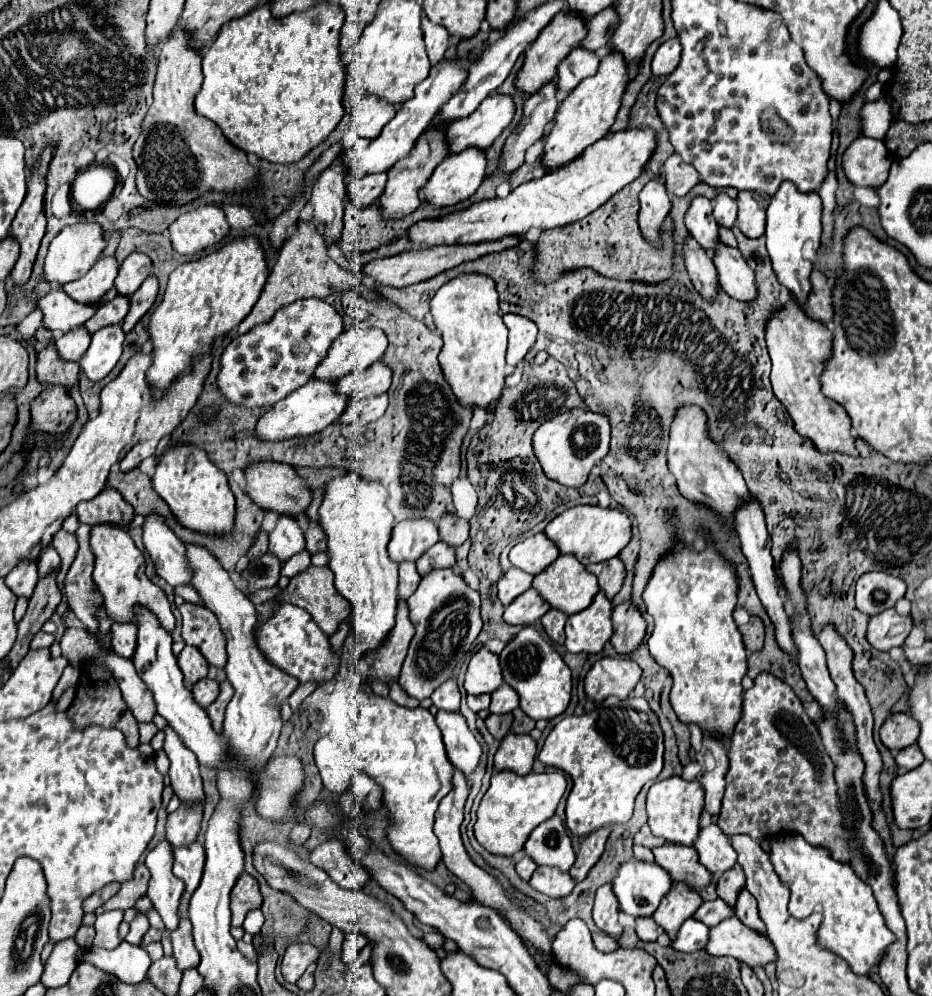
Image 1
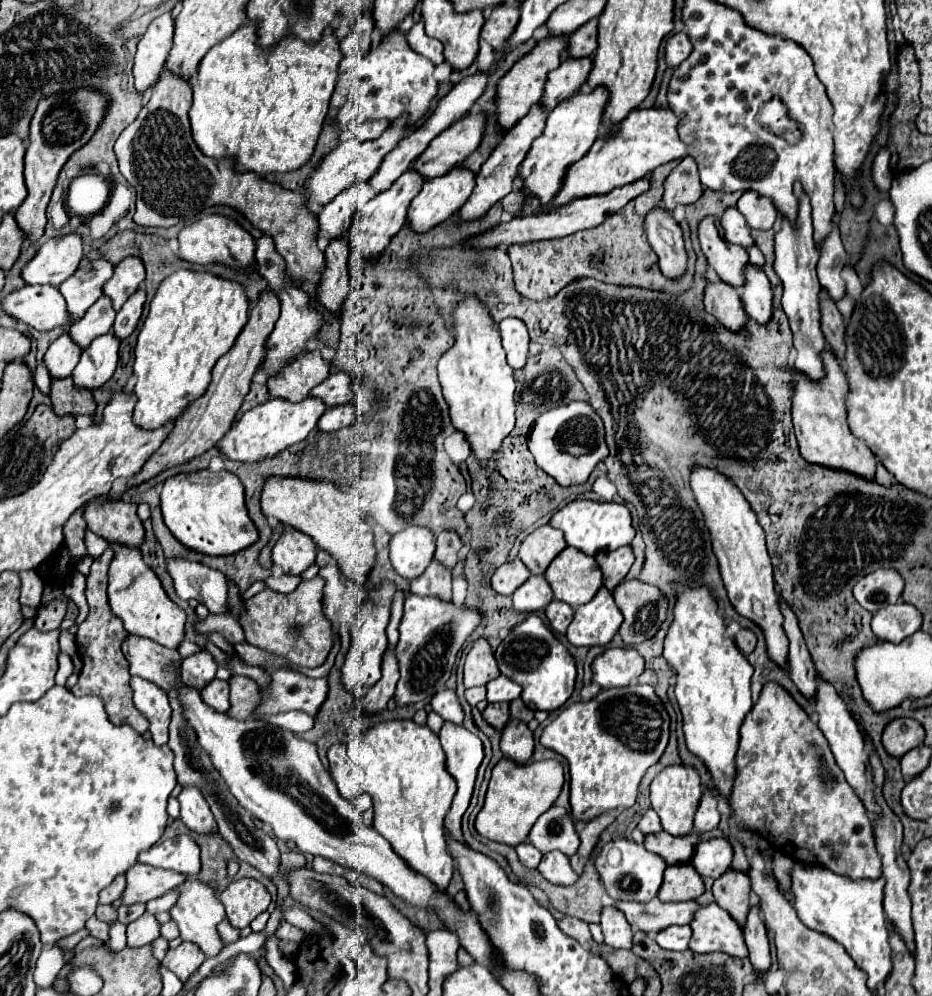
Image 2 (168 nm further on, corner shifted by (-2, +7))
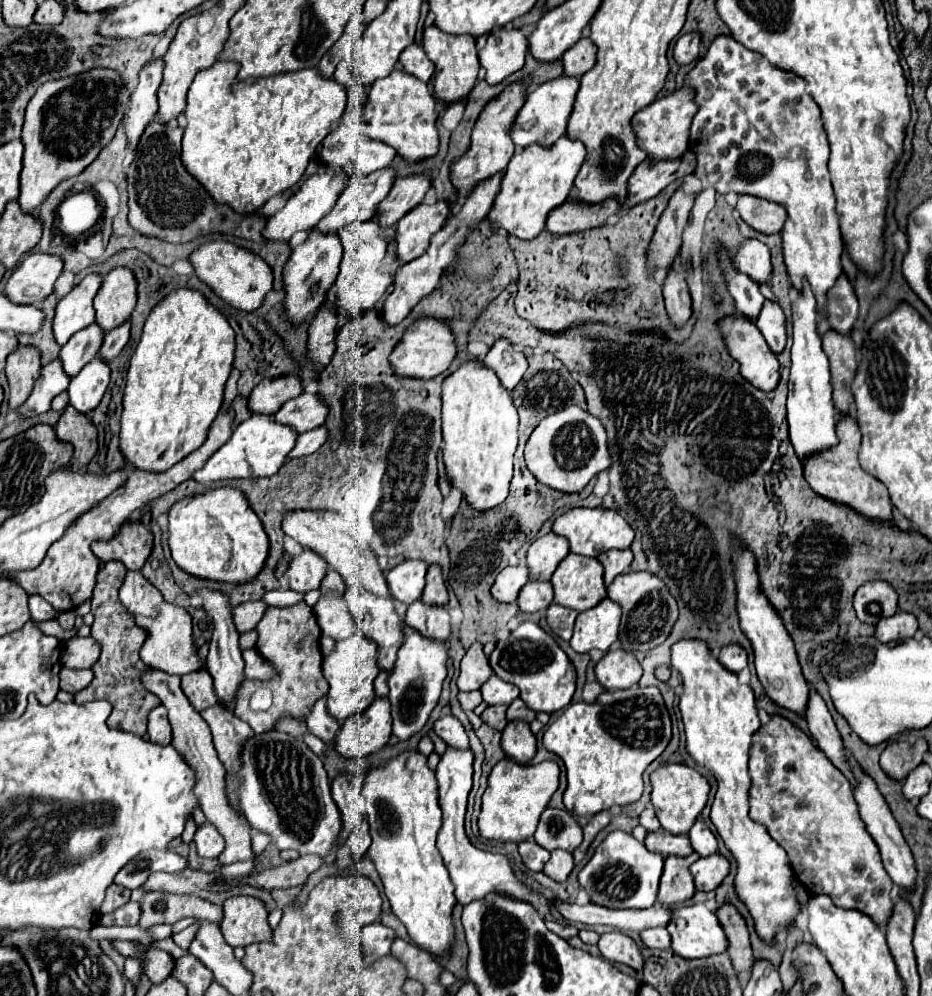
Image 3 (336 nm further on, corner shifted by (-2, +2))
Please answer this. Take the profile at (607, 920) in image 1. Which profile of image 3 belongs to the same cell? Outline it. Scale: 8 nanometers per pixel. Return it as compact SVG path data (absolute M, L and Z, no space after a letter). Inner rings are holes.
M608 932L608 934L602 934L600 936L600 942L598 942L598 948L602 952L602 956L610 962L620 962L620 964L626 964L630 966L632 970L636 970L638 974L642 972L644 968L644 958L640 954L640 948L638 944L622 934L622 932Z

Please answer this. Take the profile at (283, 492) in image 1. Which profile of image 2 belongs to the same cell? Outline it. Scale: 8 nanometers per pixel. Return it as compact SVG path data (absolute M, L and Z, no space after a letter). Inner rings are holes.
M266 477L260 505L266 517L272 517L288 527L294 527L314 539L314 543L328 551L340 565L340 571L352 579L358 587L366 581L368 571L374 565L374 543L370 525L356 517L346 515L346 497L330 481L306 479L306 477Z

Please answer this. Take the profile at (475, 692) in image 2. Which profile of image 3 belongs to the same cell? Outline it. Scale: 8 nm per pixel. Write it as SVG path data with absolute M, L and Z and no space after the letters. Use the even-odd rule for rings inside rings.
M460 692L458 700L460 700L462 710L468 712L468 710L474 710L482 702L482 694L480 692Z

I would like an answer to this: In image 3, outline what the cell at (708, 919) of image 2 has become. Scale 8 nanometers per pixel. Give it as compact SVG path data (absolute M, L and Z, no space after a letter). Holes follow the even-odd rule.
M704 904L680 906L678 910L672 911L671 917L673 922L666 926L666 930L670 932L672 950L678 956L706 958L712 954L726 952L728 944L724 938L724 930L716 914Z

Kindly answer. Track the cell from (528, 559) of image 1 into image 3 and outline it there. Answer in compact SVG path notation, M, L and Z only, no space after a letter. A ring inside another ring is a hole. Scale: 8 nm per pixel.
M554 532L538 538L528 548L530 580L550 580L558 564L570 554L568 540Z

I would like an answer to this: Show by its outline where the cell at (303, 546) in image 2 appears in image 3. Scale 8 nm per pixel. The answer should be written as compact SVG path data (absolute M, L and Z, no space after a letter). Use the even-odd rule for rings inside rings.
M304 550L298 558L294 558L288 566L288 576L290 576L290 588L294 592L310 592L318 590L324 576L326 576L326 560L316 556L312 550Z

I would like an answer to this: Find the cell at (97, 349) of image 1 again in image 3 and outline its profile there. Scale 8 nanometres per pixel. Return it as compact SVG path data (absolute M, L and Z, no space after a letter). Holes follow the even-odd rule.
M94 358L92 362L88 362L88 366L84 366L80 374L70 380L68 394L72 408L76 408L82 414L94 410L100 404L108 388L108 382L110 382L108 364L102 358Z

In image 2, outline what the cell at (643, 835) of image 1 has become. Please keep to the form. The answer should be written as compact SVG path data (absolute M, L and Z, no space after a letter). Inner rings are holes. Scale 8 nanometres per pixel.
M648 809L648 811L642 815L642 819L640 819L640 823L638 823L638 829L640 829L644 835L660 833L660 831L662 831L660 819L658 819L658 815L654 813L654 809Z

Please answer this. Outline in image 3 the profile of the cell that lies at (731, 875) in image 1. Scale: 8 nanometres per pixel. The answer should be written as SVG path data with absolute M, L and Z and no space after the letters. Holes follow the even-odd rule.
M724 904L716 912L716 916L718 916L720 926L726 932L728 956L732 960L736 976L740 976L742 972L750 972L750 968L754 964L754 958L752 958L752 948L750 948L750 940L748 940L748 930L746 930L744 918L730 904Z

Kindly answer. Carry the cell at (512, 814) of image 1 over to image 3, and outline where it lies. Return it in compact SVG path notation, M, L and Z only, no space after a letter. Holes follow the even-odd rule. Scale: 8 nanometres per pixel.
M502 758L490 772L488 788L482 796L482 812L478 816L480 834L488 840L500 842L522 842L528 840L536 826L538 818L548 806L552 794L558 790L560 768L556 762L546 760L540 764L520 766L512 758Z

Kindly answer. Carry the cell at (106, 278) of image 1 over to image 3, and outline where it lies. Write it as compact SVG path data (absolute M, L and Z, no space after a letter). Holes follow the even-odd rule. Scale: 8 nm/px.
M88 274L78 286L72 288L68 296L64 296L58 302L52 330L60 346L64 346L72 334L76 334L82 328L88 328L94 322L92 300L96 296L96 290L100 288L100 282L102 282L102 276Z

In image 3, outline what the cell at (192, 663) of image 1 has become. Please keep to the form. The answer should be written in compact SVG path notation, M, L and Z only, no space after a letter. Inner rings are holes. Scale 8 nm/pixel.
M200 670L196 674L186 674L182 678L182 690L194 710L206 710L216 704L216 694L212 686L212 676L206 670Z

